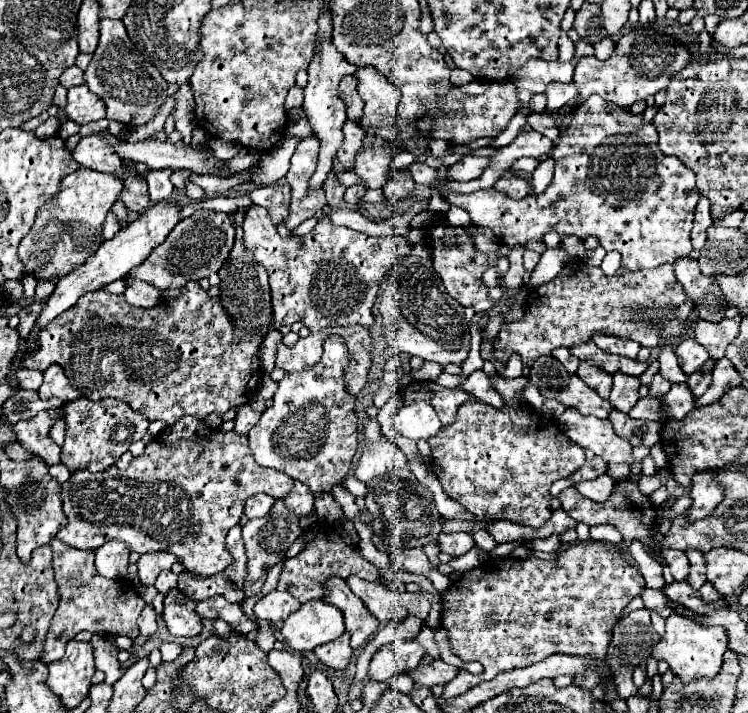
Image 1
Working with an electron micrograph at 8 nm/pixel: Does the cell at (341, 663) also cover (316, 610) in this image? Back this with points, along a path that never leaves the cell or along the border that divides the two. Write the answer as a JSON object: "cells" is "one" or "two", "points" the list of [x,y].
{"cells":"two","points":[[314,651],[318,646],[321,646],[322,644],[328,642],[332,642],[332,640],[335,640],[337,637],[340,637],[346,631]]}

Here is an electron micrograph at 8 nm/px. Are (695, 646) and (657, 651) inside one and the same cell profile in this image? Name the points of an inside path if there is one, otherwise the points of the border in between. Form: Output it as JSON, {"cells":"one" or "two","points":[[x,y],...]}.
{"cells":"one","points":[[676,648]]}

